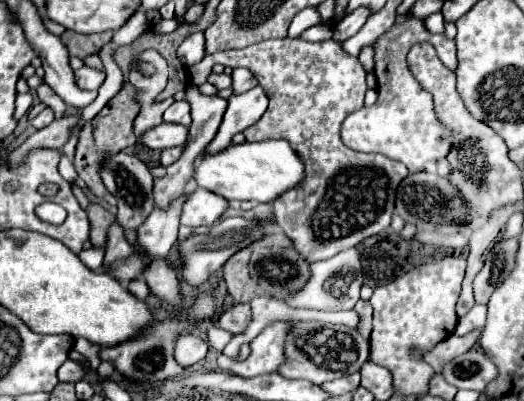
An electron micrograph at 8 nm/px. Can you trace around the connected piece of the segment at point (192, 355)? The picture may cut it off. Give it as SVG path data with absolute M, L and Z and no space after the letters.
M181 336L175 348L175 358L183 366L193 366L207 356L209 344L199 336Z

